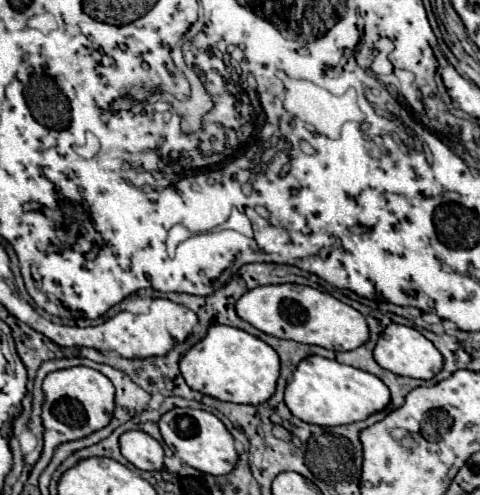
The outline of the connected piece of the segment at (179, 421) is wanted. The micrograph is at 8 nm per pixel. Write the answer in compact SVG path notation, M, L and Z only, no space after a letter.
M172 408L166 414L162 414L158 426L160 426L160 434L162 434L166 446L184 464L188 464L200 472L206 472L212 476L222 476L222 474L228 474L238 460L232 434L212 412L198 410L198 408Z

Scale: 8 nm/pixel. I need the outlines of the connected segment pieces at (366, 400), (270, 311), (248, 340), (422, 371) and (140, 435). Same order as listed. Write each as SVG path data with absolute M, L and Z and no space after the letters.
M308 356L296 366L292 378L288 380L284 400L290 412L304 422L340 426L366 420L370 414L382 410L390 402L390 390L380 378L370 372L322 356Z
M278 284L252 288L252 292L246 292L236 302L236 312L242 320L250 322L266 334L276 338L290 338L302 344L316 344L334 352L354 350L368 340L368 324L358 310L310 286Z
M214 324L204 340L196 342L182 358L180 372L192 390L236 404L262 404L276 388L280 374L278 354L260 338L232 326Z
M390 324L382 334L380 340L374 348L374 360L400 376L410 376L410 378L422 378L422 380L430 380L434 374L438 374L442 370L442 354L436 350L436 346L424 338L416 328L410 326L402 326L402 324Z
M130 430L120 436L122 456L140 470L160 470L164 466L164 450L158 440L142 430Z

